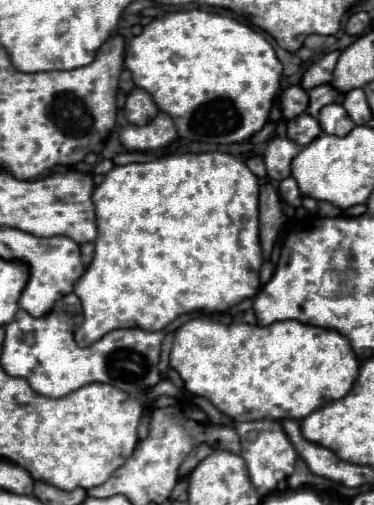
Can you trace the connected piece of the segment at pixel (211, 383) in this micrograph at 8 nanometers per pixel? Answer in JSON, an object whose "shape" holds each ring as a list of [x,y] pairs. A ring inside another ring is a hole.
{"shape":[[[192,318],[176,330],[170,366],[180,374],[188,392],[208,398],[236,422],[262,418],[302,420],[316,408],[344,398],[358,376],[358,360],[346,336],[298,320],[270,326],[226,326],[206,318]]]}

